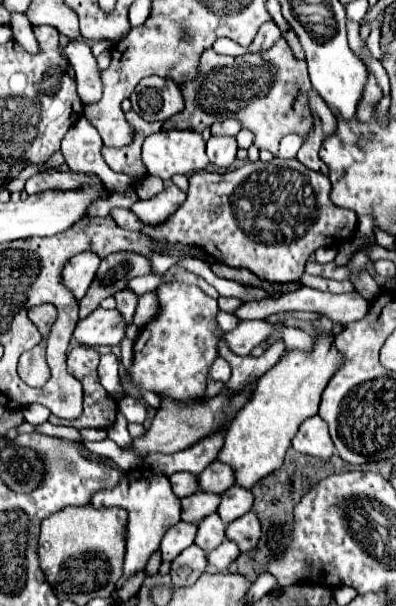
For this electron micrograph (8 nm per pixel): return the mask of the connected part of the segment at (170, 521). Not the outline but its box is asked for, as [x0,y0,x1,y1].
[91,465,181,579]

